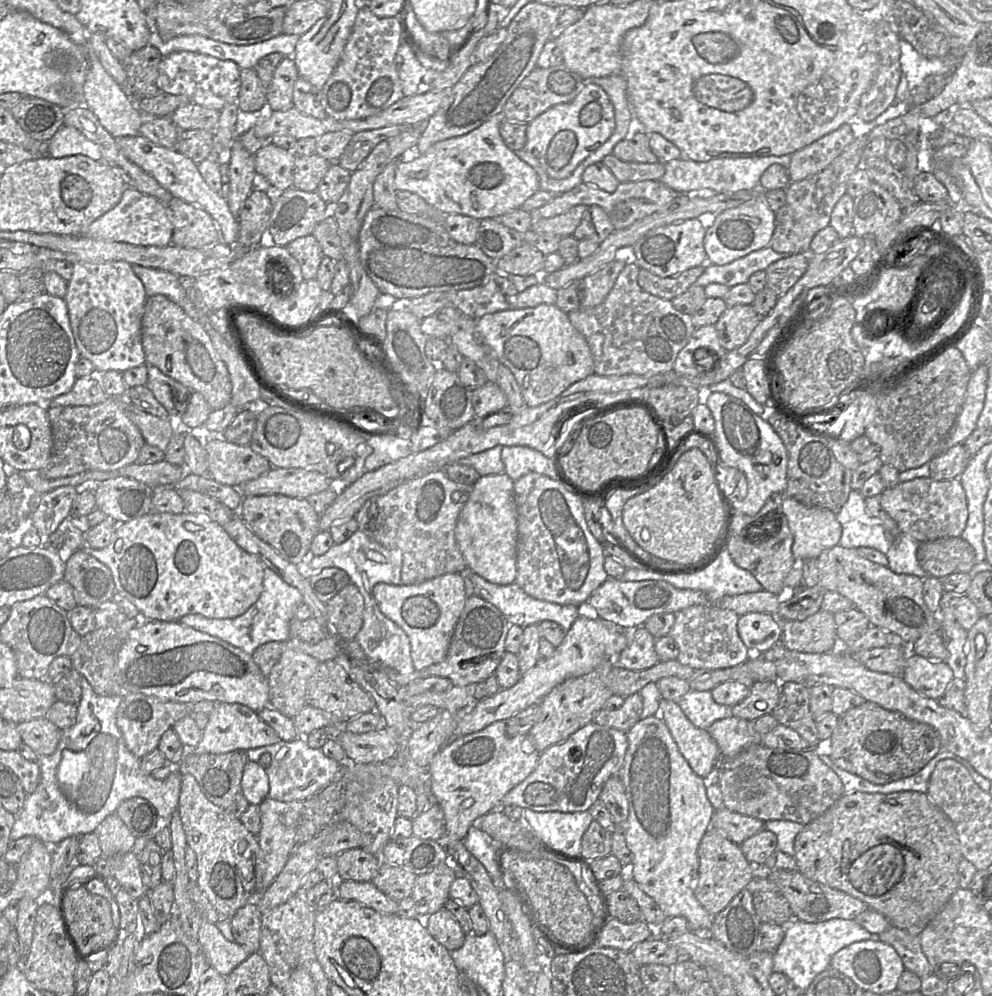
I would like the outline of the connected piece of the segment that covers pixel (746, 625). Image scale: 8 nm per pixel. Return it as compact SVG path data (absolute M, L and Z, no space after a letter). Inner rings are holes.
M751 612L739 616L738 634L745 646L754 653L762 653L778 644L782 635L781 622L769 613Z

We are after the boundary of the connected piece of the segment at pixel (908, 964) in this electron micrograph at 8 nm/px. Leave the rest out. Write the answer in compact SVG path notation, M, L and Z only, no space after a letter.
M890 926L878 935L878 940L891 945L897 951L906 970L912 971L921 979L933 973L922 951L920 936L914 936L900 928Z

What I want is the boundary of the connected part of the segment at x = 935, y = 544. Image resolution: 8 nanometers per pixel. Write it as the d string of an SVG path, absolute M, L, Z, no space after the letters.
M961 536L919 542L917 560L928 576L938 579L970 572L976 564L974 548Z

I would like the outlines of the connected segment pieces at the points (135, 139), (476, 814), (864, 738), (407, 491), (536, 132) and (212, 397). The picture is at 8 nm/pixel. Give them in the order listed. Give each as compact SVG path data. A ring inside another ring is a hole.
M141 135L119 137L115 138L115 141L120 152L128 160L152 176L172 197L179 198L189 204L204 209L212 217L221 233L220 243L227 245L237 244L239 230L238 218L231 213L227 200L219 193L211 190L206 184L198 171L197 163L176 149L168 149L156 145Z
M496 721L484 729L459 738L445 745L427 767L432 789L432 801L440 805L445 816L445 833L441 839L447 849L449 843L462 841L477 819L500 808L502 798L524 781L536 768L541 752L532 744L528 734L509 736L506 721Z
M868 701L839 716L838 724L825 745L836 766L880 785L916 774L943 749L940 735L932 726Z
M445 469L410 479L386 494L367 500L355 515L358 529L387 549L402 552L401 583L418 584L467 568L455 538L458 516L473 485L452 481Z
M585 81L573 100L550 107L528 123L523 149L539 161L549 177L565 179L585 158L603 145L614 130L614 106L608 94L593 81Z
M164 295L145 301L141 319L141 339L147 364L203 395L212 410L219 410L231 401L232 384L225 363L215 350L203 326L190 318L176 303Z

